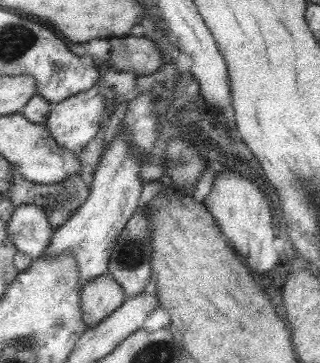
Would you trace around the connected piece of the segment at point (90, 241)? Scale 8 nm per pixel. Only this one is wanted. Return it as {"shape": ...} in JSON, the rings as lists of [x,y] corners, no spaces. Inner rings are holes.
{"shape":[[[147,90],[125,104],[126,111],[122,111],[120,115],[120,131],[116,129],[116,133],[120,135],[103,147],[86,200],[72,212],[70,218],[53,230],[46,252],[41,256],[42,259],[47,259],[55,255],[73,255],[74,262],[77,263],[80,287],[86,281],[107,273],[106,263],[112,246],[138,205],[143,186],[140,167],[148,161],[148,155],[158,135],[158,119],[154,115],[154,105]]]}

